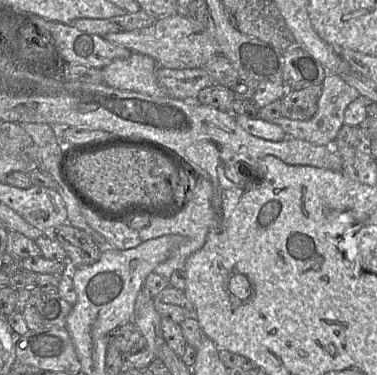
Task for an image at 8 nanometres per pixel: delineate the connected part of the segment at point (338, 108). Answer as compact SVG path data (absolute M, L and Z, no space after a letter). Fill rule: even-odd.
M330 74L326 76L322 82L322 94L318 101L317 111L312 118L305 121L290 120L280 117L272 123L280 126L286 133L286 137L307 141L318 146L332 146L339 130L344 125L344 113L347 106L360 97L360 93L347 83L345 83L340 75Z

